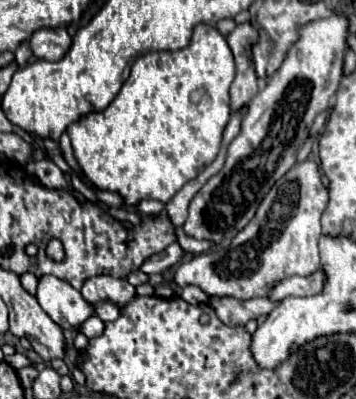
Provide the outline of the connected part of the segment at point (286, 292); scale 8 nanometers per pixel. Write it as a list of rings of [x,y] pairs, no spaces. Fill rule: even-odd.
[[[318,270],[310,276],[290,276],[278,284],[274,284],[268,290],[268,298],[272,302],[280,302],[286,296],[312,296],[312,294],[318,294],[322,290],[322,284],[324,284],[322,270]]]

